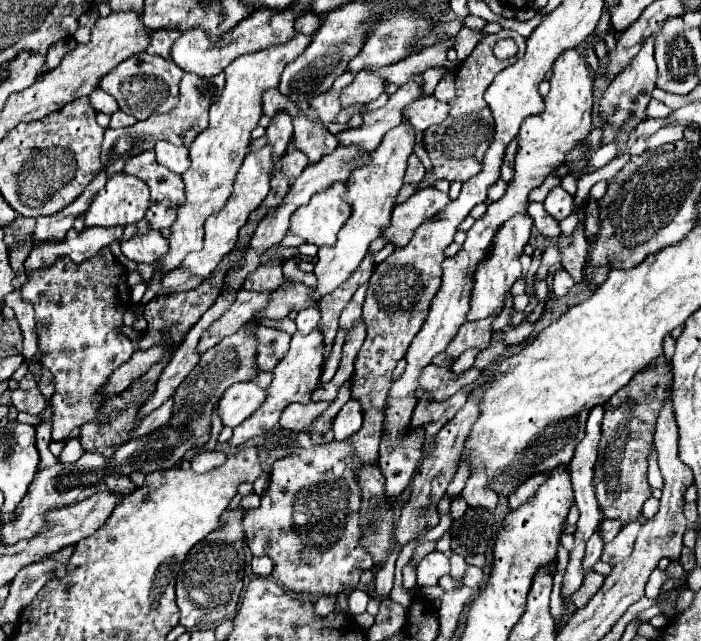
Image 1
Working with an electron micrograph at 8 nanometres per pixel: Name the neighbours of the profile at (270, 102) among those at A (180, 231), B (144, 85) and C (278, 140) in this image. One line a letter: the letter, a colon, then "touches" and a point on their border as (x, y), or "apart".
A: touches (261, 97)
B: apart
C: touches (283, 111)

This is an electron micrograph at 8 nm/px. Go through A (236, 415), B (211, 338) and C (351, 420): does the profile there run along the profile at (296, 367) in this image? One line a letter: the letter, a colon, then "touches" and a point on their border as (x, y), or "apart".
A: touches (254, 411)
B: apart
C: apart

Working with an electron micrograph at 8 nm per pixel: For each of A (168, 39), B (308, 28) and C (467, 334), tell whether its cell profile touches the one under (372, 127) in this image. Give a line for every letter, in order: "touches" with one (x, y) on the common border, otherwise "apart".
A: apart
B: apart
C: apart

